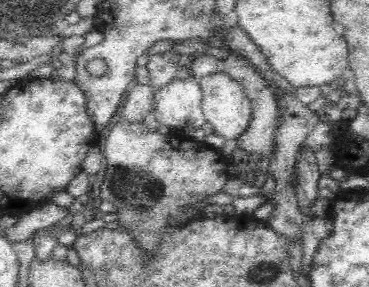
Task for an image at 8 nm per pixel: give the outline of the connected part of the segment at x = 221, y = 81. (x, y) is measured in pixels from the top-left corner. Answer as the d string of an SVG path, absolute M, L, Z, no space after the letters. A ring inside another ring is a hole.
M220 70L200 80L202 87L201 107L206 122L212 125L214 133L227 140L238 140L248 130L253 120L253 108L250 99L246 96L241 84L231 76Z

